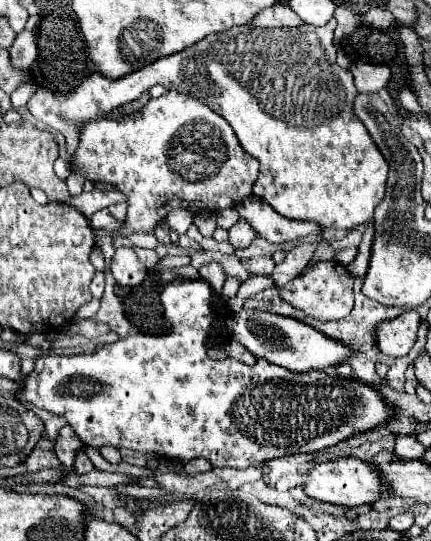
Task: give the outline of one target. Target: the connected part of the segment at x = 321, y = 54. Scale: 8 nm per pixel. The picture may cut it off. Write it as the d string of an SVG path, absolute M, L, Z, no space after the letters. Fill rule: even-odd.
M329 20L321 28L303 24L281 32L281 40L285 40L285 68L281 68L281 88L273 88L273 92L265 96L269 104L261 104L261 96L253 96L249 88L241 88L241 84L213 60L209 38L205 38L121 80L105 80L101 74L93 74L63 96L37 88L37 94L27 106L37 120L61 130L67 138L69 152L75 152L77 126L85 120L103 118L113 108L139 98L155 84L185 92L221 114L235 130L245 152L259 160L261 170L253 184L257 198L269 202L277 214L289 220L315 222L321 228L351 230L373 220L375 206L385 198L389 166L363 122L353 114L357 90L351 70L335 62L333 30L335 20ZM63 118L71 124L65 124Z

